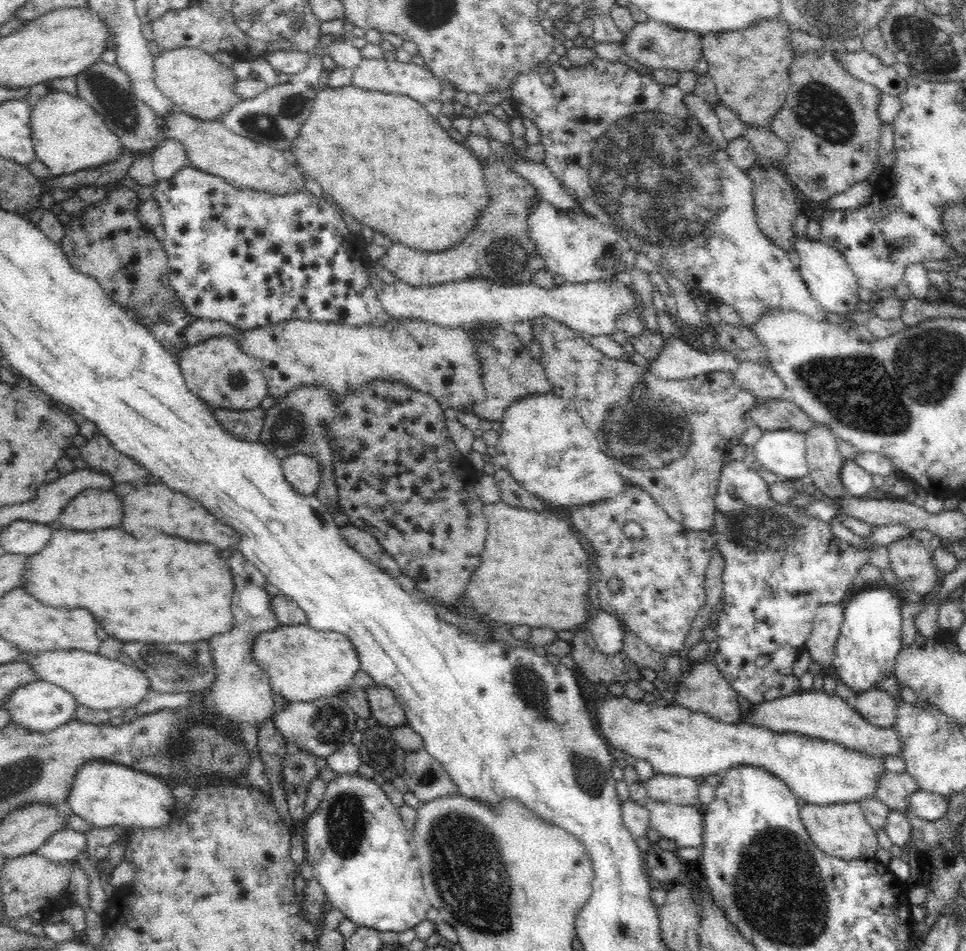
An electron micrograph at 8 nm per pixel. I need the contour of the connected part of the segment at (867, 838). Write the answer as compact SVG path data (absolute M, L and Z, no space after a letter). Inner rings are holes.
M806 803L800 807L801 823L810 835L812 842L828 856L842 860L872 859L879 847L876 830L866 820L860 805L853 803L834 803L817 805Z

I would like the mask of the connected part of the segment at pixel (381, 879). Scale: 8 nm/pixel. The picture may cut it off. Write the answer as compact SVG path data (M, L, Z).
M364 771L354 774L337 774L336 778L328 781L324 798L320 801L318 808L302 822L301 831L305 842L305 861L312 868L313 877L320 882L320 886L324 889L325 895L328 896L328 902L332 904L332 908L340 910L345 918L351 920L357 927L368 927L378 932L400 933L404 930L410 930L410 928L413 929L426 919L426 912L428 912L431 904L425 895L422 871L418 867L419 858L415 852L417 841L413 837L413 830L406 828L400 817L399 807L385 795L381 786L372 781L369 773Z

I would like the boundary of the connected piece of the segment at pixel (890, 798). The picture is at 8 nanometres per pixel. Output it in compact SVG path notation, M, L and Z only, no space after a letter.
M884 769L879 778L880 786L876 798L888 805L891 810L906 813L908 797L920 792L920 787L908 773L894 773Z

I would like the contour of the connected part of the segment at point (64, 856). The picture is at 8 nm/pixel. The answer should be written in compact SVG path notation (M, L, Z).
M60 829L35 852L46 860L54 862L75 862L76 856L86 850L86 839L83 832L74 829Z

